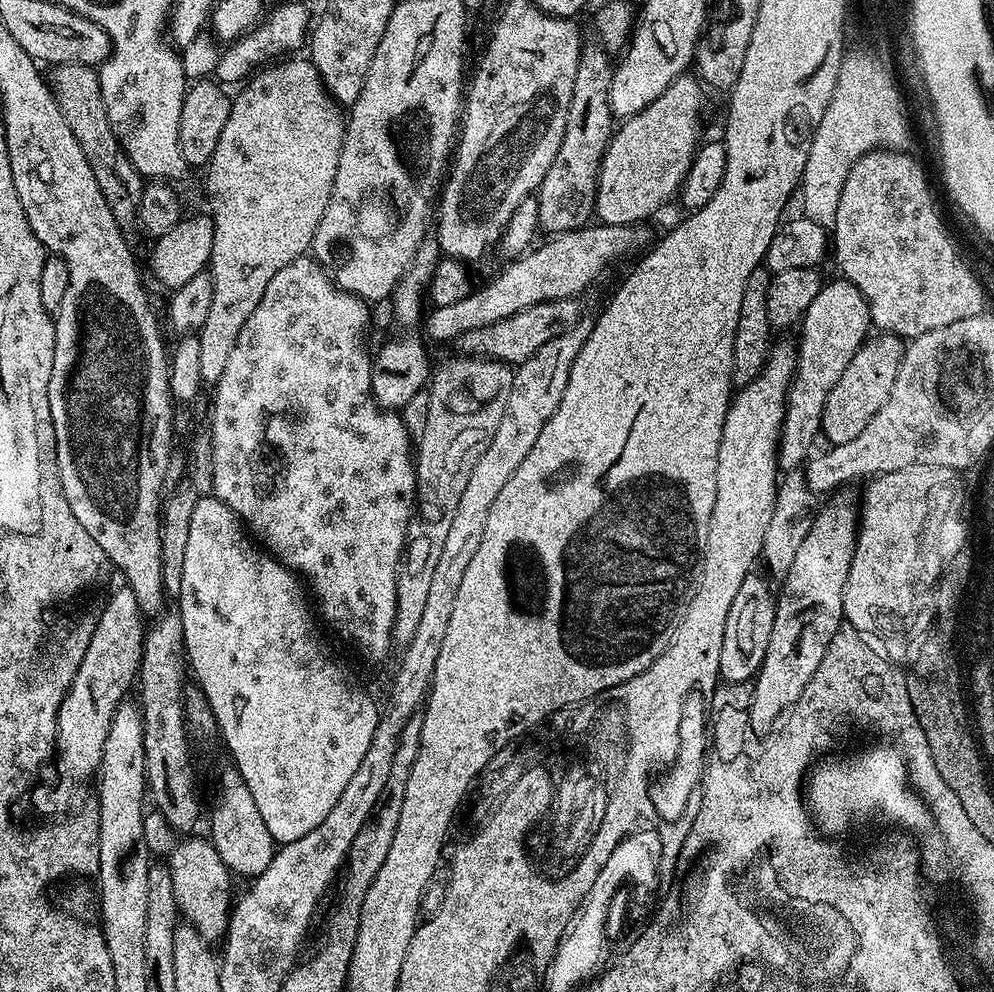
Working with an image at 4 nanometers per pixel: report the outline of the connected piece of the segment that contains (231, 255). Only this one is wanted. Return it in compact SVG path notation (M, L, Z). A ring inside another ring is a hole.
M294 58L281 59L257 71L240 88L245 87L234 96L230 118L226 118L218 146L214 146L214 154L206 165L208 177L204 184L208 187L208 204L212 207L210 215L214 222L210 261L212 297L210 314L206 314L206 322L202 322L198 335L202 346L200 369L208 386L215 386L222 378L226 362L230 362L230 354L234 351L234 342L238 342L246 318L254 314L254 306L262 302L270 278L274 278L282 266L294 262L311 249L314 230L318 230L318 222L322 222L322 214L326 214L330 202L346 120L324 89L311 59L290 59Z

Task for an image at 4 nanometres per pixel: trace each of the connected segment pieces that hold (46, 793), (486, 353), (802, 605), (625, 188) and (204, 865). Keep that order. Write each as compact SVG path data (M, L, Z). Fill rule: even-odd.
M120 586L105 602L100 617L95 617L86 654L82 654L82 662L56 715L54 764L56 760L56 776L60 781L53 788L36 786L30 792L33 802L48 818L70 807L79 798L84 784L93 783L106 746L106 734L110 734L112 713L125 699L124 691L137 683L145 631L146 622L134 594L127 586Z
M579 299L551 300L538 306L530 306L510 318L502 318L502 322L494 322L490 326L482 326L478 330L463 332L458 341L459 351L466 356L479 356L489 360L501 360L509 366L519 366L526 362L538 350L538 346L546 346L550 338L558 338L562 334L581 323Z
M840 490L831 497L828 505L821 507L812 518L810 534L806 534L802 546L798 546L798 555L790 565L790 570L782 577L781 588L776 596L774 630L770 634L770 646L766 646L764 661L751 685L752 704L748 707L748 722L753 733L773 731L772 723L779 721L798 702L802 690L814 678L834 634L845 623L844 587L850 574L850 562L856 549L858 531L858 496L852 490Z
M685 74L677 78L661 96L654 98L646 110L627 117L624 124L615 129L608 149L600 163L600 176L596 179L596 205L594 216L601 224L639 225L640 220L652 216L668 199L675 197L680 184L690 170L690 162L701 143L700 111L704 108L704 92L701 81L695 75Z
M150 810L143 820L143 837L151 853L162 855L171 874L177 911L181 917L196 928L201 937L210 944L223 939L228 929L231 913L231 873L214 850L211 841L195 836L180 837L161 812Z

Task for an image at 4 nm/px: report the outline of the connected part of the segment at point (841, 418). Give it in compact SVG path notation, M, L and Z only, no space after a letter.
M882 332L869 337L859 348L858 354L854 354L845 373L826 398L821 433L827 438L829 445L845 445L856 438L866 426L866 422L882 408L887 398L890 398L905 347L901 337Z

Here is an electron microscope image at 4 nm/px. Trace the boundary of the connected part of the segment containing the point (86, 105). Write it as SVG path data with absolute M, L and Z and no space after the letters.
M61 64L53 72L56 73L50 76L50 80L54 85L58 106L66 118L66 126L74 130L74 138L78 138L78 146L82 146L86 162L90 162L90 170L94 170L94 178L110 206L110 214L114 214L114 218L121 226L132 223L135 225L146 180L138 174L138 170L130 162L130 158L124 152L123 143L118 139L117 129L106 114L106 106L102 102L99 71L77 64Z

